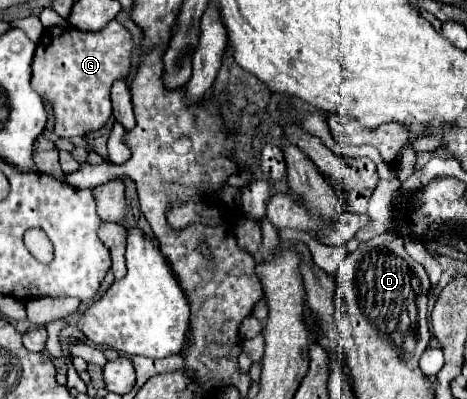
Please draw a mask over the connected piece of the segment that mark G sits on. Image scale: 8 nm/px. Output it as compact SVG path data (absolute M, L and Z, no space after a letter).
M111 20L97 32L83 32L67 26L45 28L33 58L31 86L47 96L55 108L55 132L63 138L89 134L105 126L111 116L109 90L113 80L125 78L131 68L133 40L125 26Z

